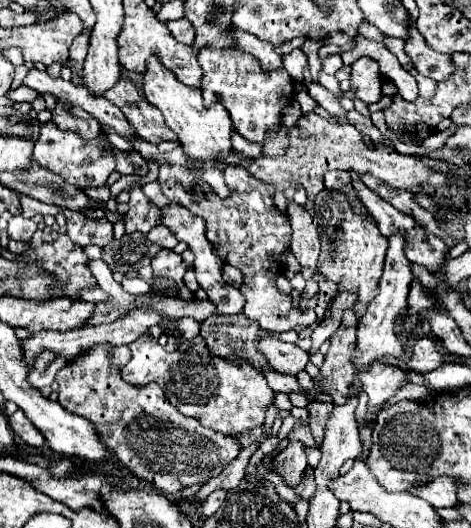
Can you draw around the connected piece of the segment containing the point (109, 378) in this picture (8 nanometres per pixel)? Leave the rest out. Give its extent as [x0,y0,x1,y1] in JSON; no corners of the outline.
[56,343,238,495]

